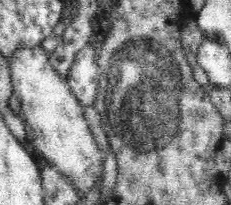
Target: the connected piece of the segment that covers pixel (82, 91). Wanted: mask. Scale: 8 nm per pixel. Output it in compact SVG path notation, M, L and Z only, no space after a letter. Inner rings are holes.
M86 46L76 55L73 68L64 76L73 94L84 106L92 106L97 98L99 68L96 60L99 49Z

